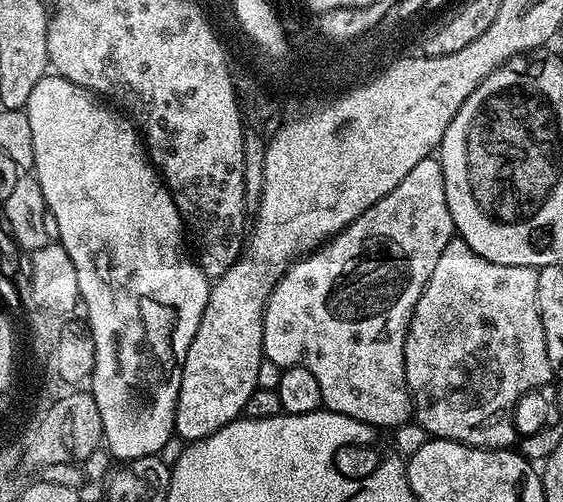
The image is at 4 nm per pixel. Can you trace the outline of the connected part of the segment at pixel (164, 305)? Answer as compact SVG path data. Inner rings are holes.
M49 73L34 85L30 92L30 101L26 108L30 117L30 129L34 129L34 176L41 186L47 211L54 213L58 220L59 243L70 253L70 261L74 261L74 270L78 272L78 289L80 297L90 308L90 317L86 322L92 333L94 347L94 367L90 376L90 394L98 405L98 413L102 413L102 429L104 430L103 446L113 460L123 461L137 459L147 455L160 455L163 447L174 439L176 426L176 402L182 381L182 365L186 361L186 349L190 349L190 341L194 341L194 333L198 333L198 321L202 321L202 313L206 309L206 301L210 290L210 280L205 275L199 262L194 261L191 254L184 252L186 243L185 225L164 182L142 142L142 136L135 126L119 110L113 109L107 102L93 97L84 87L63 79L61 75Z

